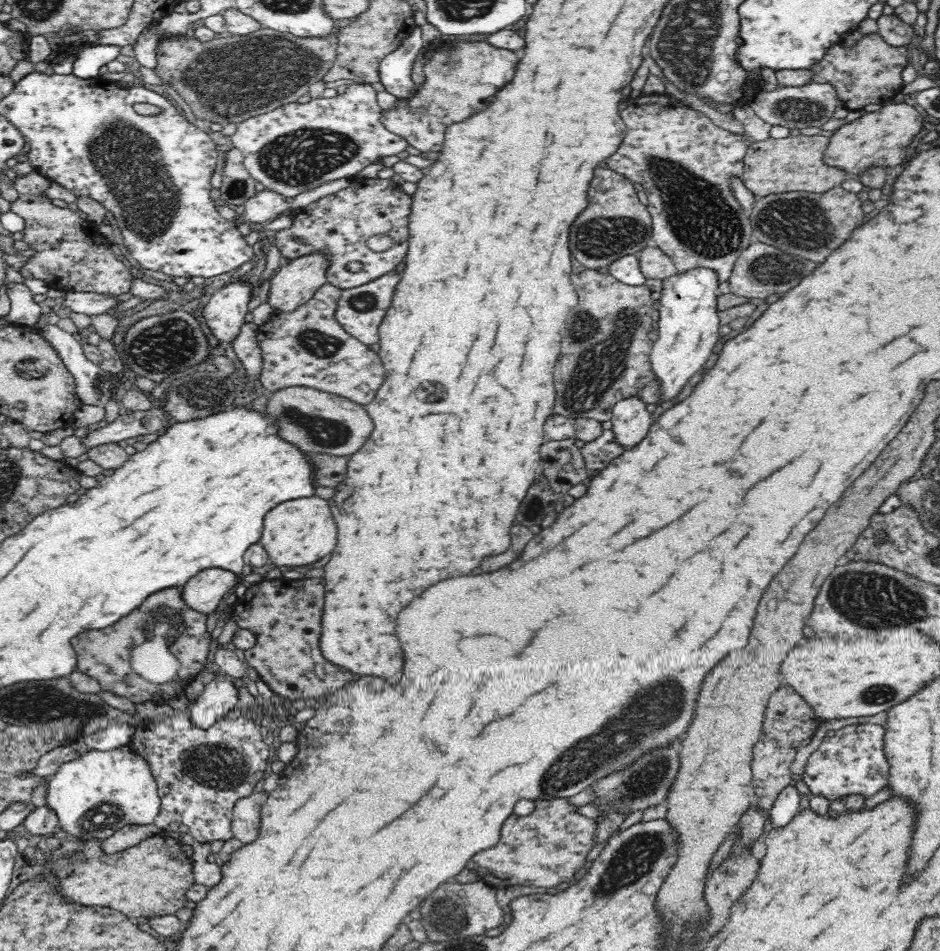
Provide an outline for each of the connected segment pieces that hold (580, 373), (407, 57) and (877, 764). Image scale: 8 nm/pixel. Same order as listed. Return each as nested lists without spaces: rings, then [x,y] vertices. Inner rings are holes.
[[[585,269],[574,274],[577,305],[562,328],[562,358],[556,364],[553,412],[566,418],[611,420],[611,408],[640,390],[655,378],[651,369],[652,340],[648,333],[656,321],[655,301],[644,284],[632,286],[616,280],[610,273]]]
[[[416,26],[404,38],[400,46],[387,54],[378,66],[378,75],[384,90],[397,98],[410,98],[416,94],[416,84],[412,81],[412,64],[420,50],[425,47],[422,40],[423,31]]]
[[[858,723],[839,729],[834,735],[826,735],[807,760],[801,778],[813,795],[821,794],[830,802],[848,794],[876,794],[888,784],[889,762],[884,752],[885,734],[886,729],[882,725]]]

